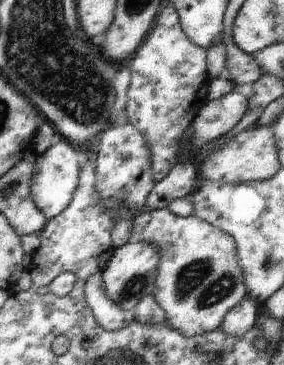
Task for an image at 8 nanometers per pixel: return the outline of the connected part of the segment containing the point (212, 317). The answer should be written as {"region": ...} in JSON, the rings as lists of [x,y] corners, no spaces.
{"region":[[[169,209],[147,210],[133,219],[131,227],[133,240],[149,241],[159,249],[159,265],[157,265],[157,281],[152,294],[158,305],[165,311],[165,324],[171,329],[177,329],[185,337],[194,337],[200,334],[215,332],[220,328],[227,313],[248,297],[245,287],[245,277],[239,267],[237,243],[235,239],[217,227],[195,216],[187,218],[176,217]]]}

